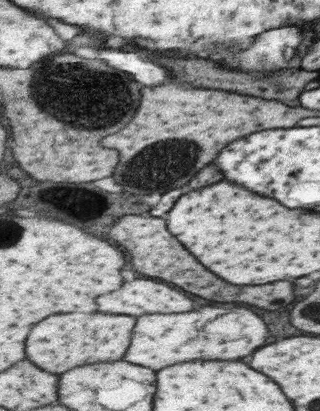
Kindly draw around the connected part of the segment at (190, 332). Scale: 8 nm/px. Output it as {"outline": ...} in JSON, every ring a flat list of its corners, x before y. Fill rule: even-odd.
{"outline":[[202,306,184,314,144,314,133,328,131,343,123,356,130,364,152,370,190,360,240,360,266,344,268,330,260,316,248,308,230,306]]}

